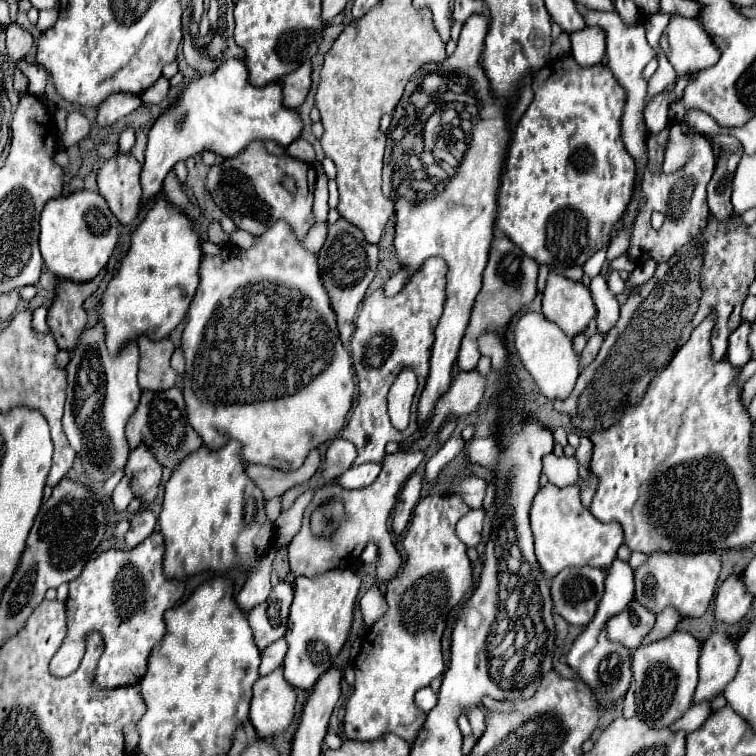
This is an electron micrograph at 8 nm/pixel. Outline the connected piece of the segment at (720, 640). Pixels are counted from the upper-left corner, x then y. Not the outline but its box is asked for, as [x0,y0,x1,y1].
[693,632,739,702]

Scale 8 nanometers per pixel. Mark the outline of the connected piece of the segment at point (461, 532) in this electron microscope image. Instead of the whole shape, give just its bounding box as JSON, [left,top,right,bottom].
[457,508,483,546]

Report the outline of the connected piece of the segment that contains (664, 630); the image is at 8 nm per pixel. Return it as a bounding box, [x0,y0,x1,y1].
[645,608,681,642]

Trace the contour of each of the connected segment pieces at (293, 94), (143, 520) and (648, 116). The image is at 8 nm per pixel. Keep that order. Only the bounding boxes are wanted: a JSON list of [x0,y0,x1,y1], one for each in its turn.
[[281,62,311,108],[125,510,157,548],[645,90,667,134]]

